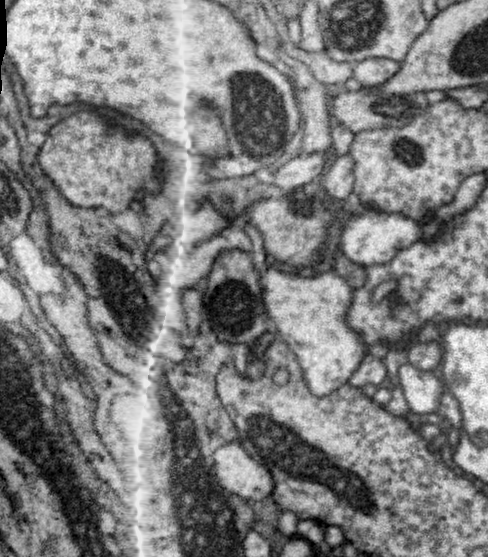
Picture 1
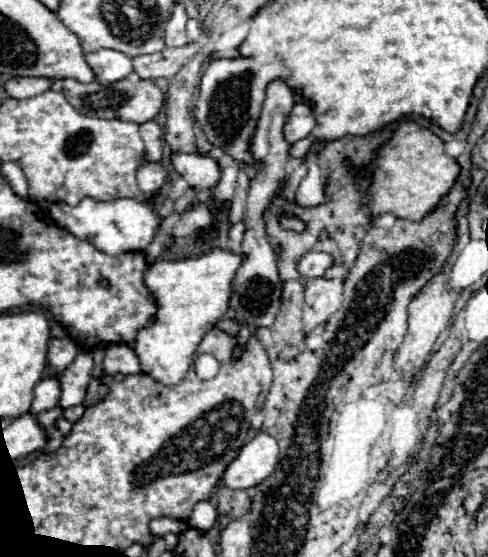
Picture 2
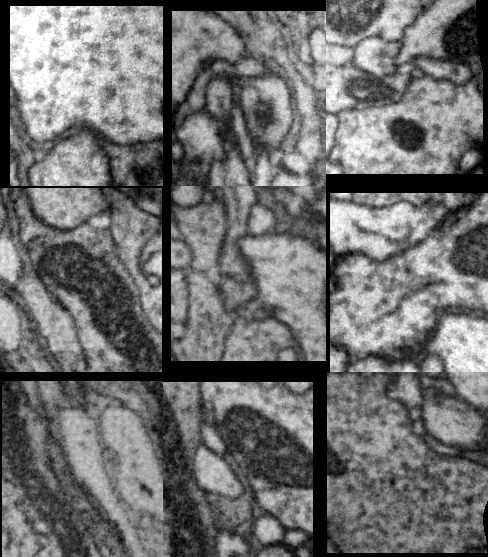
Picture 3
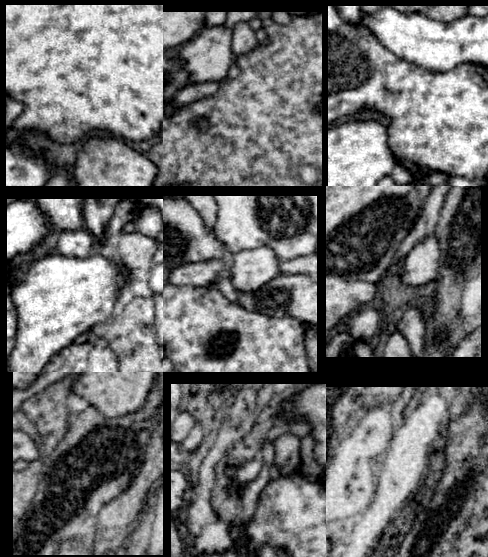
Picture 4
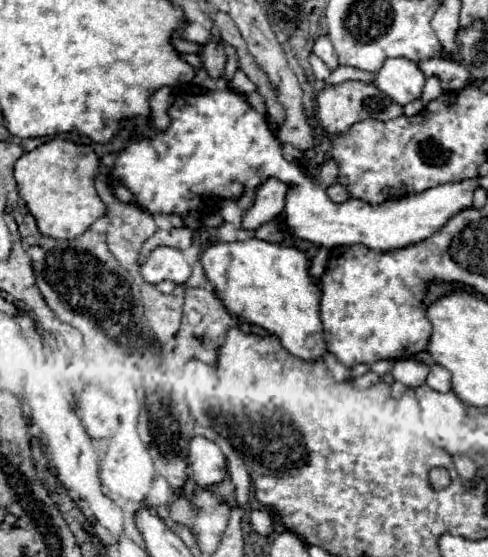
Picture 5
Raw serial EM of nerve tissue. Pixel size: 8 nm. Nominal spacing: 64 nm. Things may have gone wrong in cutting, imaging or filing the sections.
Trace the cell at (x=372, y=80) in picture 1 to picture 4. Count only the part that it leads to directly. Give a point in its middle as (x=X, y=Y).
(x=252, y=269)

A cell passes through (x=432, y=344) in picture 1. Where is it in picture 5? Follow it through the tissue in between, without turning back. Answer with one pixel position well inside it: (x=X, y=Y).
(x=438, y=378)

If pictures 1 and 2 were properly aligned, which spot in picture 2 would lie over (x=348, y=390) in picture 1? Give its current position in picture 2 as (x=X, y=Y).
(x=138, y=381)

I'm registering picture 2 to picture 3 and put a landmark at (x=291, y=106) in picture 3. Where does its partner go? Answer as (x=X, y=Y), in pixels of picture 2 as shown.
(x=205, y=96)

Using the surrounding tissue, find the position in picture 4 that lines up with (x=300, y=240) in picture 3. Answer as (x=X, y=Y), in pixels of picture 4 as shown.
(x=38, y=263)

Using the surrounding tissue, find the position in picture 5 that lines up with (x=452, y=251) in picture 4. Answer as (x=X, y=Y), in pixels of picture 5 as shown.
(x=181, y=449)

